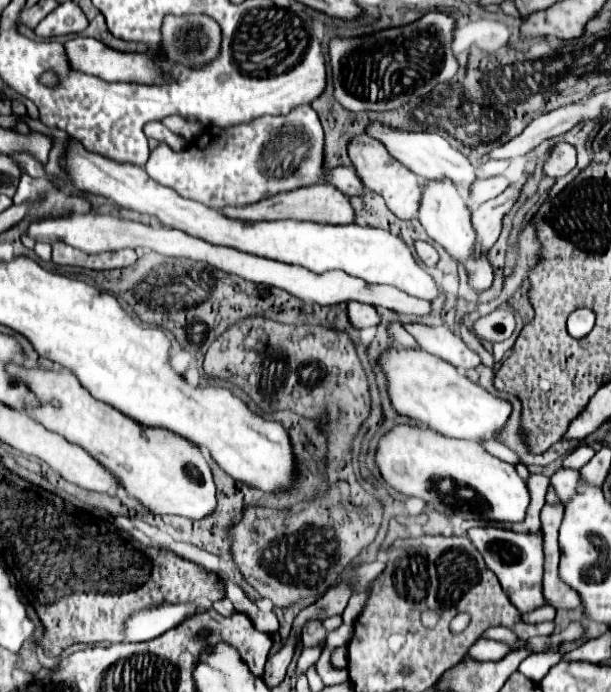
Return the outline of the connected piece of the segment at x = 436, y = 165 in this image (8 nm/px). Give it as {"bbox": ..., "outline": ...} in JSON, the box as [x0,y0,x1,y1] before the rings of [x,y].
{"bbox":[367,123,475,189],"outline":[[[373,123],[367,127],[367,135],[381,141],[389,149],[389,153],[393,153],[393,157],[397,157],[405,167],[409,167],[419,177],[433,179],[433,181],[439,181],[439,177],[447,177],[459,189],[469,189],[475,181],[473,167],[457,165],[457,163],[471,163],[471,161],[437,133],[407,133],[407,131],[387,129],[387,127],[381,127],[379,123]]]}

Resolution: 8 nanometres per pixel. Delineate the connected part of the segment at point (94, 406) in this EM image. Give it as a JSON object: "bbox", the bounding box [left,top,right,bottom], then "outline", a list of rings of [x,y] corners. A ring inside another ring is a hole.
{"bbox":[9,369,217,521],"outline":[[[9,369],[9,373],[13,373],[13,377],[17,381],[27,383],[29,389],[33,389],[33,393],[37,393],[37,397],[41,397],[41,407],[33,409],[29,413],[33,419],[41,421],[47,429],[63,435],[67,441],[77,443],[83,449],[87,449],[89,453],[93,453],[93,457],[97,457],[97,461],[101,461],[101,465],[109,467],[111,473],[117,473],[117,479],[121,481],[121,485],[125,485],[125,491],[131,497],[139,499],[145,507],[149,507],[151,513],[155,513],[155,515],[181,515],[181,517],[187,517],[193,521],[205,519],[205,517],[215,513],[217,489],[213,483],[213,473],[211,473],[209,461],[205,459],[205,455],[195,445],[189,445],[189,441],[185,441],[183,437],[177,437],[175,433],[169,433],[165,429],[143,429],[143,425],[137,425],[133,419],[127,419],[115,407],[93,399],[89,395],[89,391],[81,387],[77,377],[69,369],[63,369],[63,371]],[[53,399],[57,399],[61,403],[59,409],[51,407]]]}

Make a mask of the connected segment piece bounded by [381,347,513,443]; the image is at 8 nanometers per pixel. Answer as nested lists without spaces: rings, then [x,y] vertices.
[[[395,347],[381,357],[381,365],[389,381],[393,407],[401,415],[417,421],[419,425],[427,425],[445,437],[471,439],[477,443],[497,439],[513,411],[509,401],[491,395],[487,389],[469,381],[465,373],[423,349]]]

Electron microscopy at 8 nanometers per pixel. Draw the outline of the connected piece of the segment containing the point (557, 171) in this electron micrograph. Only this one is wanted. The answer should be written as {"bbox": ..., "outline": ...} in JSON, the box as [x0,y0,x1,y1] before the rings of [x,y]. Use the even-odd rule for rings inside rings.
{"bbox":[545,143,577,177],"outline":[[[559,143],[553,151],[551,151],[551,159],[545,163],[545,173],[549,177],[563,177],[569,171],[573,171],[577,165],[577,149],[569,143]]]}

